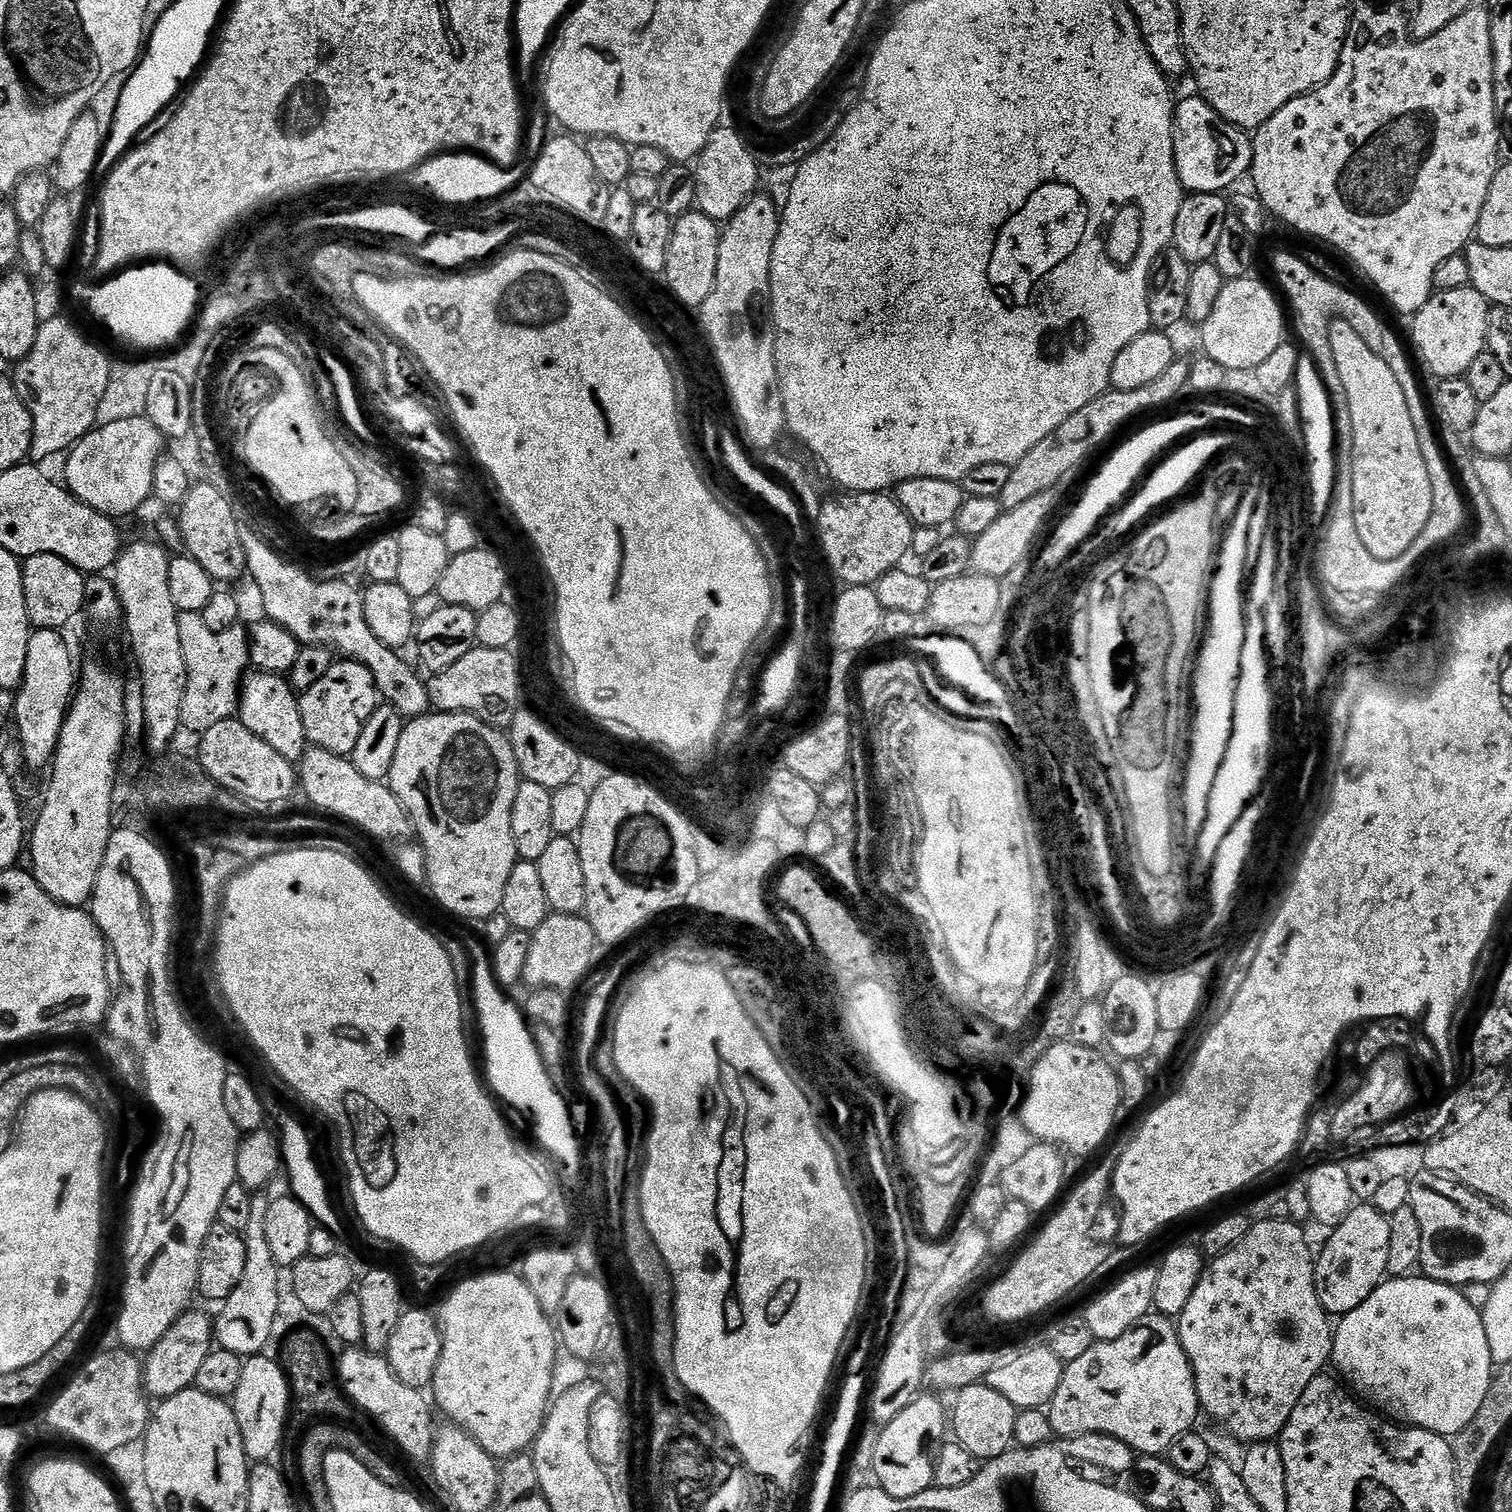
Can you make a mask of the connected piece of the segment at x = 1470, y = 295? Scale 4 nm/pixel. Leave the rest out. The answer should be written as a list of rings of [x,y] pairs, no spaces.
[[[1470,286],[1445,292],[1433,291],[1426,306],[1411,317],[1412,344],[1421,362],[1441,381],[1463,377],[1474,358],[1487,349],[1489,311],[1488,300]]]

